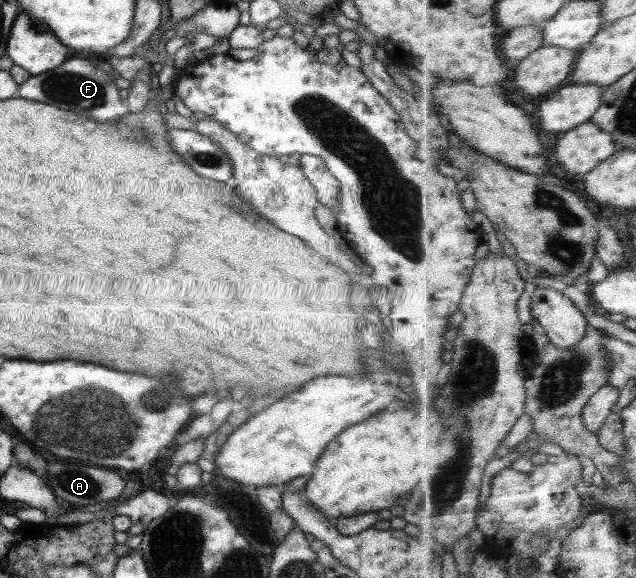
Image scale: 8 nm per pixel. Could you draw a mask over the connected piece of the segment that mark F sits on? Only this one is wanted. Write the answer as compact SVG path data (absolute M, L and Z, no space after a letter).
M71 57L53 70L38 75L30 75L20 85L16 96L51 104L75 114L89 116L97 122L117 120L130 113L125 93L115 85L114 78L106 71L99 69L96 62L89 60L89 58Z

